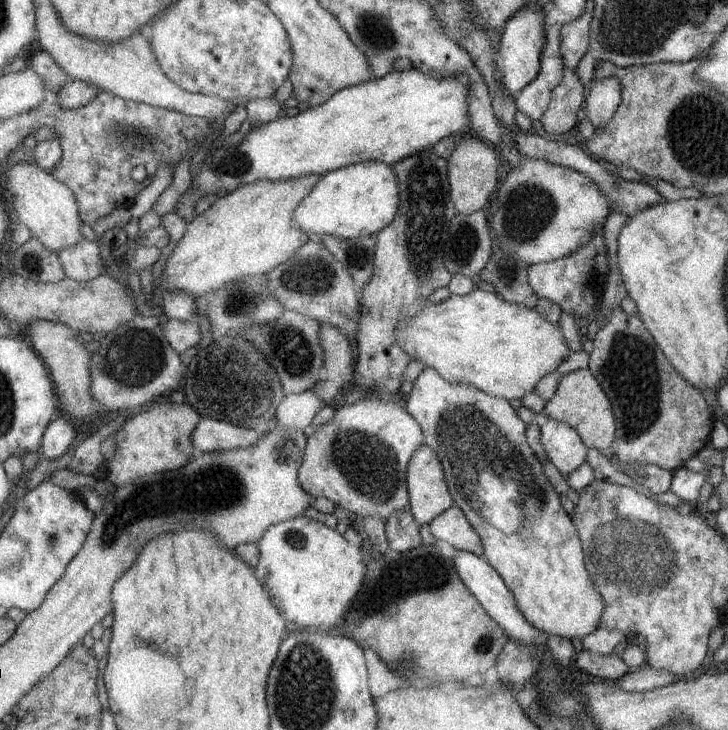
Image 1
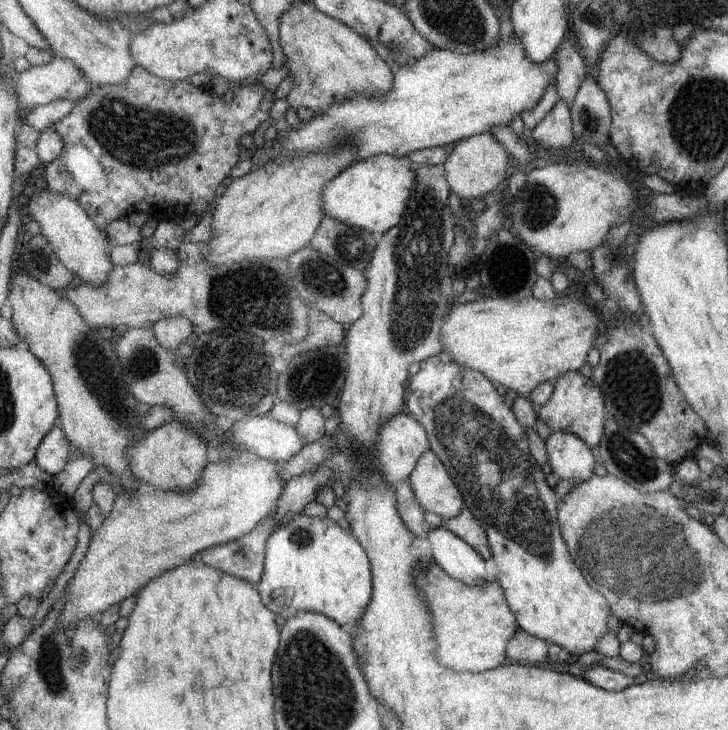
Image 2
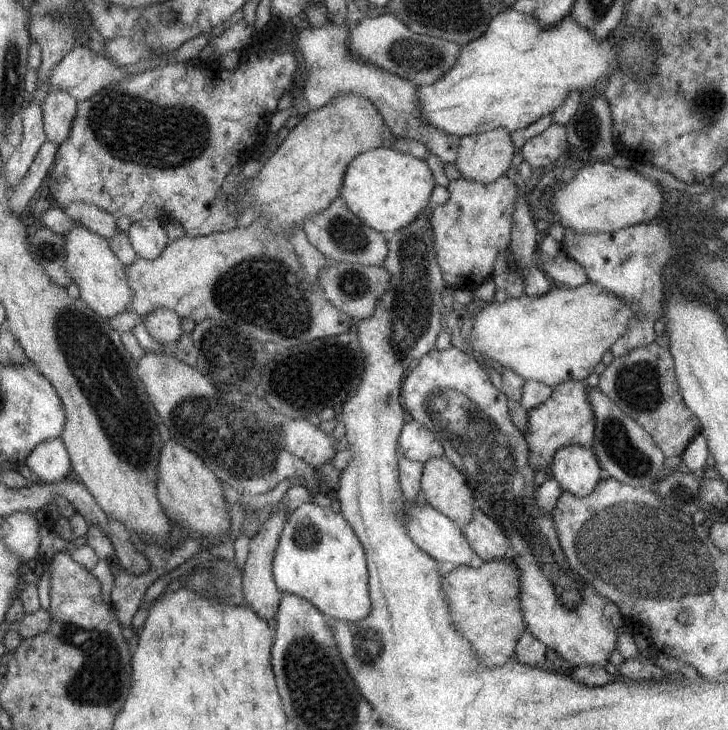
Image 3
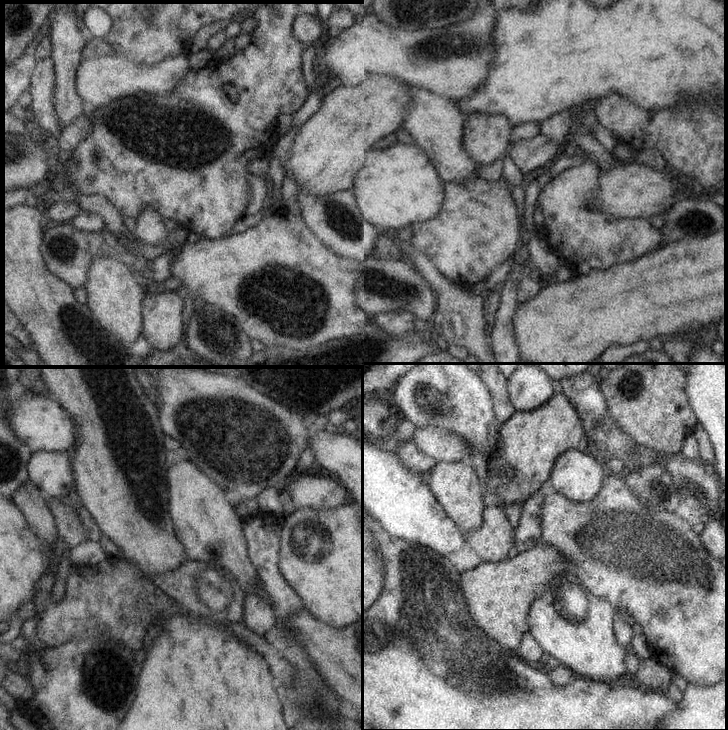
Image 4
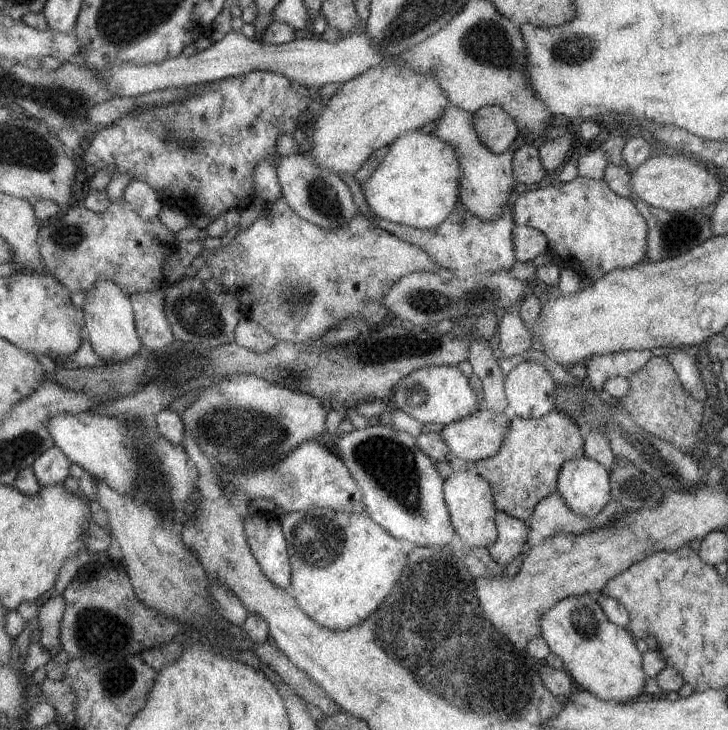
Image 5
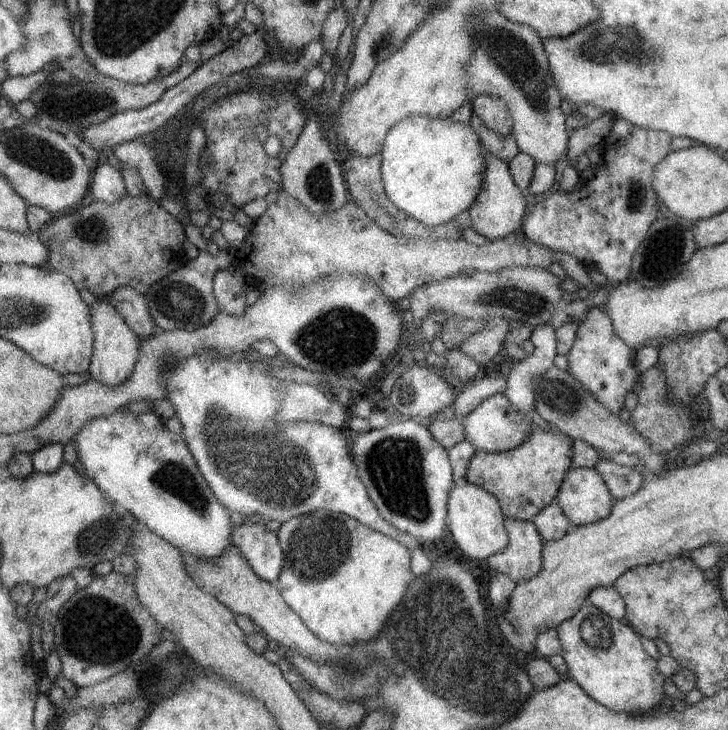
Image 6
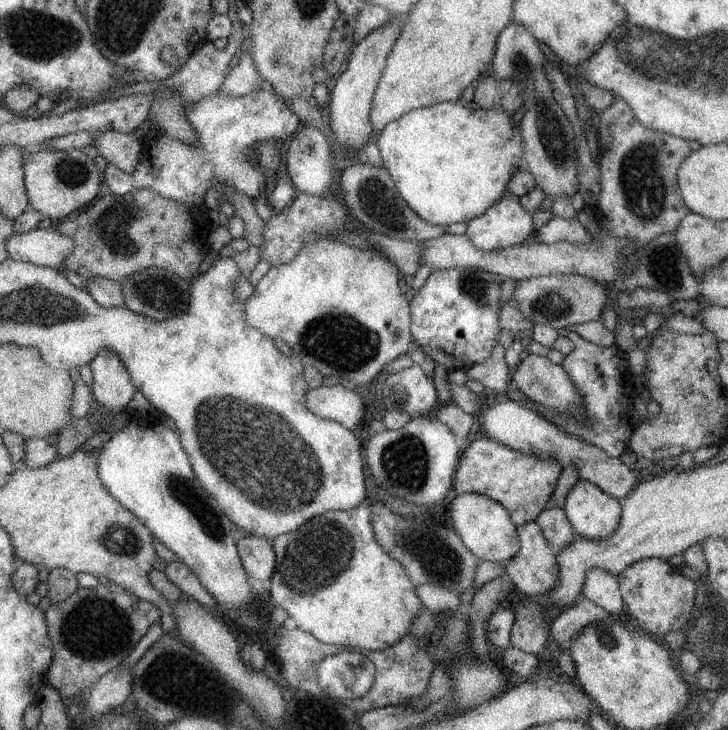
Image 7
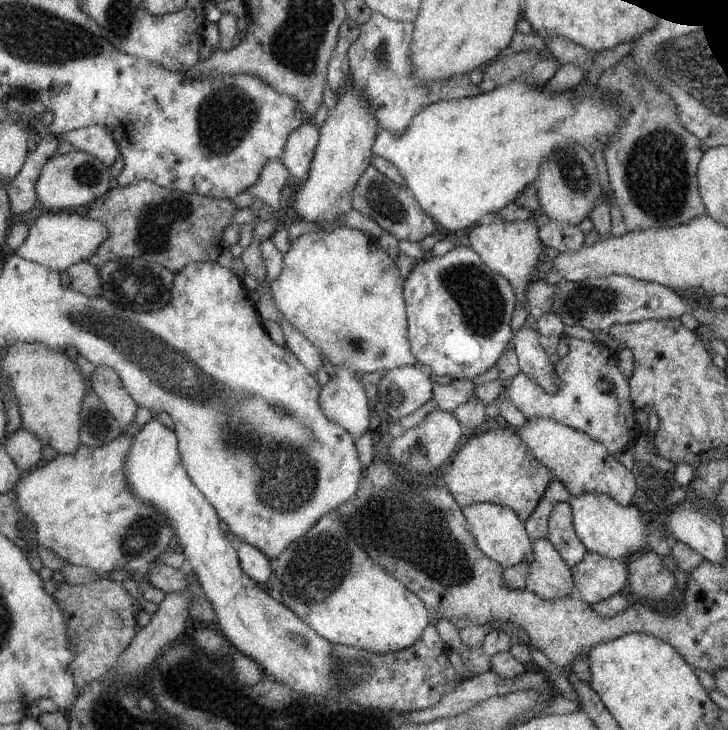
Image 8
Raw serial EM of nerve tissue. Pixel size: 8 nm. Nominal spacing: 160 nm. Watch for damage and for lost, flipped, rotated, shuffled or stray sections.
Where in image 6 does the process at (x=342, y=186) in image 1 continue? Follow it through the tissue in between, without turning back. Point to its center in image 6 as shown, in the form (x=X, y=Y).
(x=432, y=169)

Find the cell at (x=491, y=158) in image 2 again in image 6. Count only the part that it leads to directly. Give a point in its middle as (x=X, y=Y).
(x=493, y=113)

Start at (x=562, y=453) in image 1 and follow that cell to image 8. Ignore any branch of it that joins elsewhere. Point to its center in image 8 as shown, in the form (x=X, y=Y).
(x=615, y=532)

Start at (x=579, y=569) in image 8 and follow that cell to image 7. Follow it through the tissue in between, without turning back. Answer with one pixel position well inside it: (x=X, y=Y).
(x=601, y=587)

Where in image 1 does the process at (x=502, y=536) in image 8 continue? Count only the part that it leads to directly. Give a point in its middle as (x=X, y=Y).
(x=429, y=495)

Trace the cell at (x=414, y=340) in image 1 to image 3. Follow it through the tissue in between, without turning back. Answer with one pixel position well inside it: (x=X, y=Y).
(x=559, y=337)

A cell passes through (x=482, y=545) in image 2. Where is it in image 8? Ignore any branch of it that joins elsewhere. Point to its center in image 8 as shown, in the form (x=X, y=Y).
(x=548, y=577)

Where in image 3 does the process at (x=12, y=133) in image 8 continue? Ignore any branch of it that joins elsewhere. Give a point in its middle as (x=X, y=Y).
(x=111, y=430)

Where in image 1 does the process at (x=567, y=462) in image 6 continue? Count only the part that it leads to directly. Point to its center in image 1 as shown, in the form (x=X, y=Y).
(x=579, y=401)

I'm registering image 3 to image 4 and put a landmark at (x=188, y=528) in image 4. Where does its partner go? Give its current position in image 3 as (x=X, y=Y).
(x=191, y=525)

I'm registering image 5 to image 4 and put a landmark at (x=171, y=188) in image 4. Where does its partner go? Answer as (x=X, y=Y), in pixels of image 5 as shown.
(x=166, y=184)

